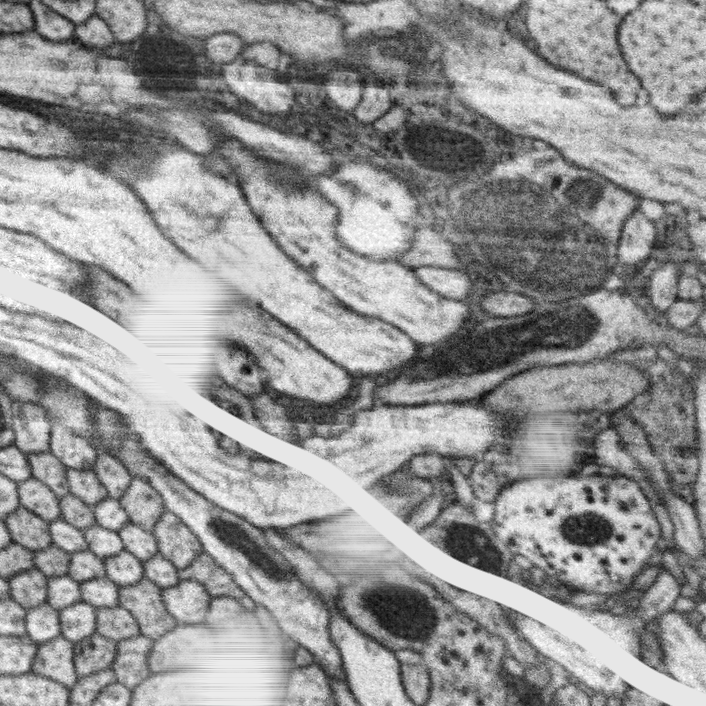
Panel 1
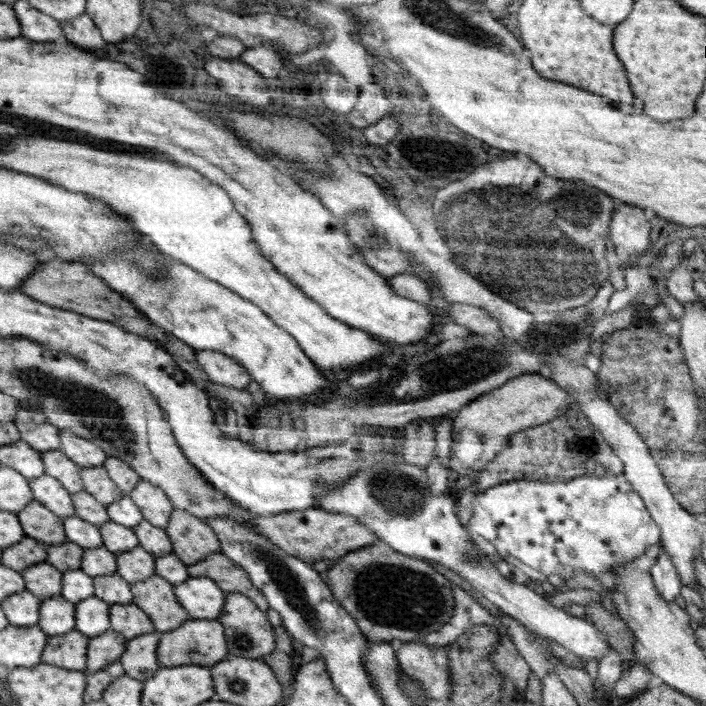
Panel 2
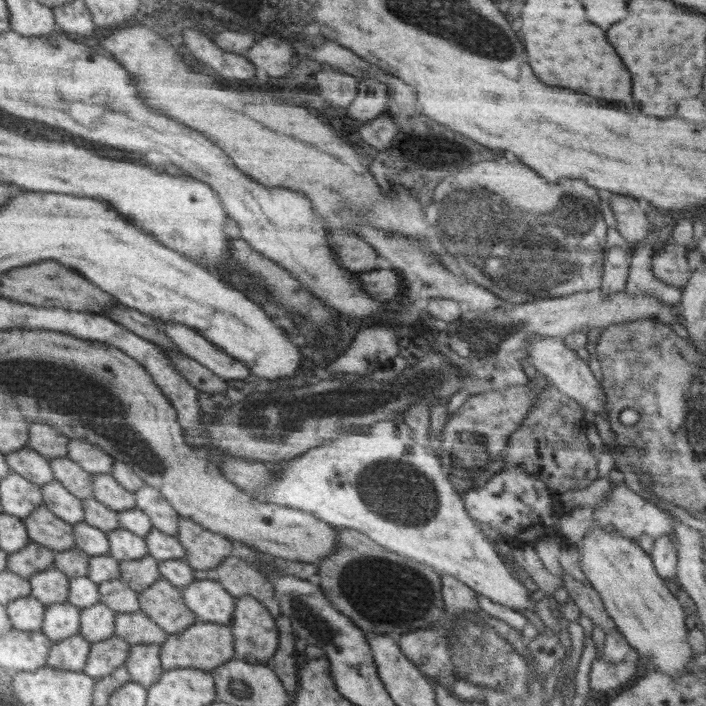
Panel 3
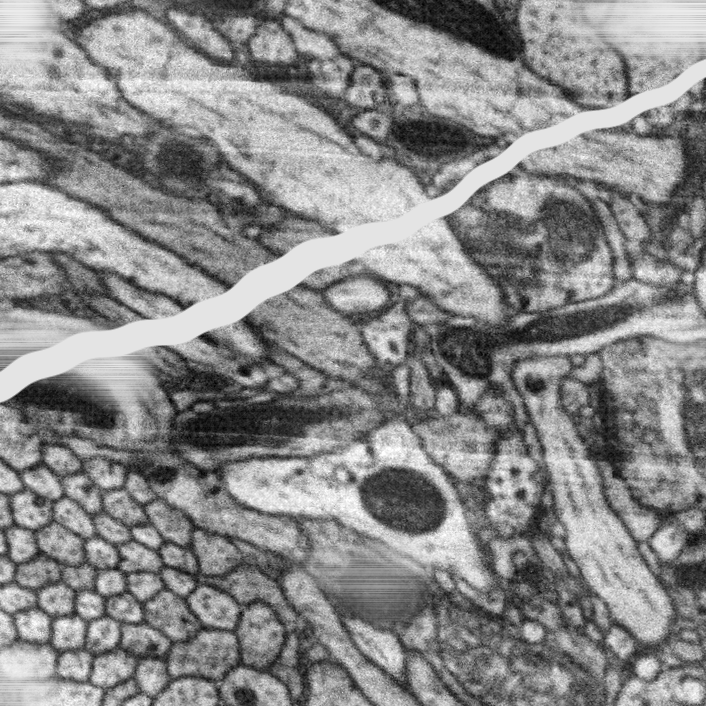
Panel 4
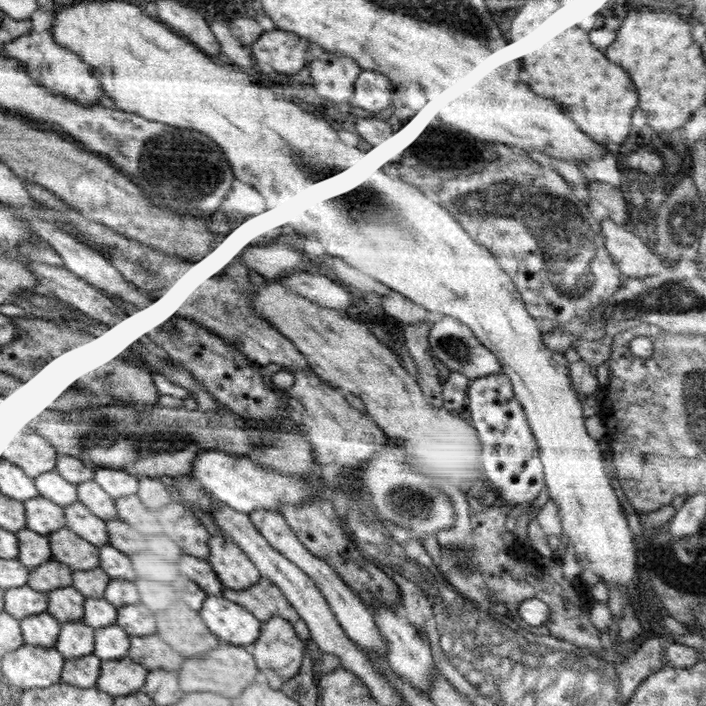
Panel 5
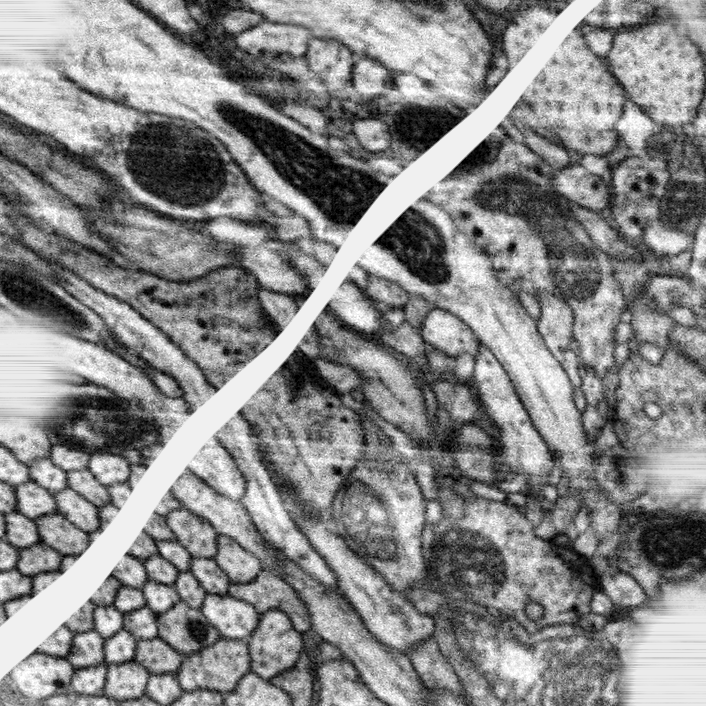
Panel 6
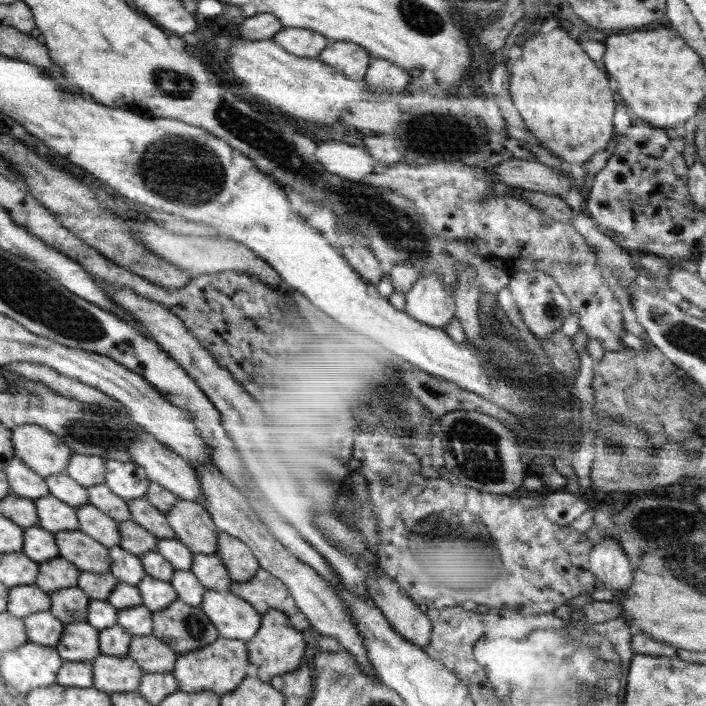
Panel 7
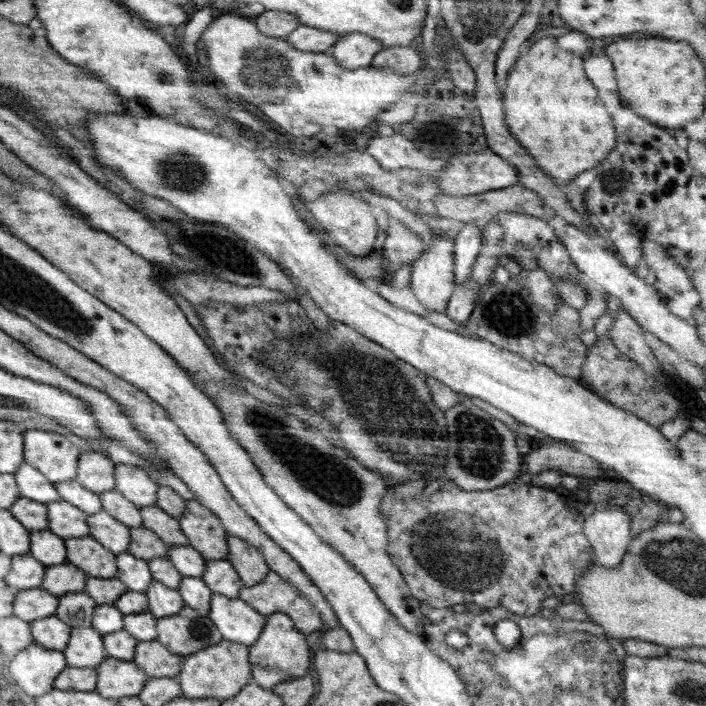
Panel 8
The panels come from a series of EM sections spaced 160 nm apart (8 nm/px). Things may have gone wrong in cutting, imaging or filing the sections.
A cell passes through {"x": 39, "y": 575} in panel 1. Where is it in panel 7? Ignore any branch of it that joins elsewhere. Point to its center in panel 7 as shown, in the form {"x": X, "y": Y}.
{"x": 72, "y": 605}

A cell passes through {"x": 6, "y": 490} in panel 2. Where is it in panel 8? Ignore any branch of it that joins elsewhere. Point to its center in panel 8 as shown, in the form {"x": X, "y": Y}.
{"x": 67, "y": 520}

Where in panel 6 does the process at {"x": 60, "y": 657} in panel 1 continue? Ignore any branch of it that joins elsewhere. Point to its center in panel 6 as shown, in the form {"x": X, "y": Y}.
{"x": 92, "y": 680}

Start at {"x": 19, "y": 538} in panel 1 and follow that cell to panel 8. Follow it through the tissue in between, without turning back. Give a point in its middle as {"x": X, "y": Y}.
{"x": 86, "y": 553}

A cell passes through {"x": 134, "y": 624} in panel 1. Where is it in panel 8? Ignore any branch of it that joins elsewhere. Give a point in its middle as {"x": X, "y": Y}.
{"x": 156, "y": 660}

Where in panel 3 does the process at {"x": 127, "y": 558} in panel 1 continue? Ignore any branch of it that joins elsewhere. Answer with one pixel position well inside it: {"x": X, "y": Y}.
{"x": 139, "y": 575}

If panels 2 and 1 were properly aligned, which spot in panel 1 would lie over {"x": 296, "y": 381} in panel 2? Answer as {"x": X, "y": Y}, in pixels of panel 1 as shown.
{"x": 301, "y": 373}

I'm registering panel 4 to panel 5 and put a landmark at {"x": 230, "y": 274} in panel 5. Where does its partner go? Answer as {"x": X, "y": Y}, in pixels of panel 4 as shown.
{"x": 219, "y": 253}

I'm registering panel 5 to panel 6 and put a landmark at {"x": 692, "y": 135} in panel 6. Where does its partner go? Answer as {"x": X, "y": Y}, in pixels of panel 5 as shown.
{"x": 695, "y": 140}

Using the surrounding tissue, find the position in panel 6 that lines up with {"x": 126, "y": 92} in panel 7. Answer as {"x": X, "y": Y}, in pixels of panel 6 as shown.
{"x": 114, "y": 81}

